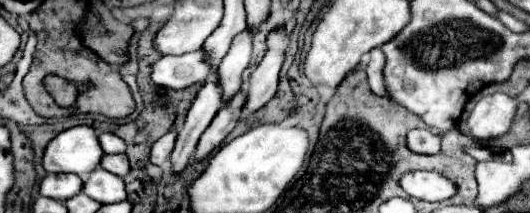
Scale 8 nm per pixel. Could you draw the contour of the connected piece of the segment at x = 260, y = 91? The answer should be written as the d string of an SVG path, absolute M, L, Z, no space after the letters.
M275 29L267 39L267 53L263 61L251 73L249 85L245 87L243 111L255 113L275 95L279 83L279 69L283 65L283 53L285 53L285 33L283 29Z

